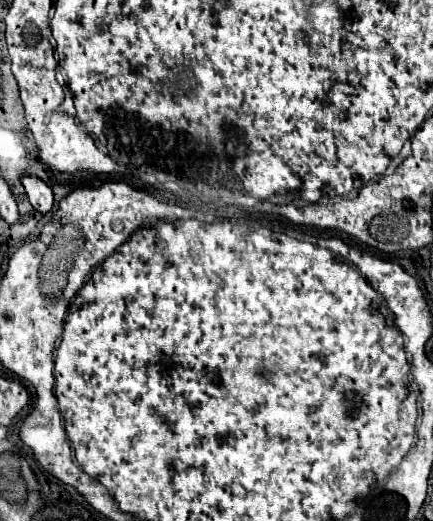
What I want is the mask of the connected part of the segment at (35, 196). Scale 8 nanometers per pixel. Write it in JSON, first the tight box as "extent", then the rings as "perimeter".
{"extent":[21,175,53,213],"perimeter":[[[23,175],[21,183],[23,183],[23,187],[27,191],[27,197],[29,197],[35,211],[39,211],[39,213],[51,211],[53,191],[51,191],[49,185],[45,185],[39,177],[33,177],[33,175]]]}

